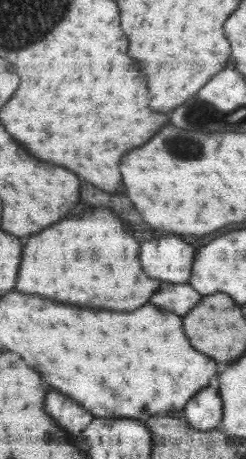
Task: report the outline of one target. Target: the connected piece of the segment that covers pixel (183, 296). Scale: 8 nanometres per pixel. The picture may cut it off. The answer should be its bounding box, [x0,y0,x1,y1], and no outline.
[149,282,201,314]

